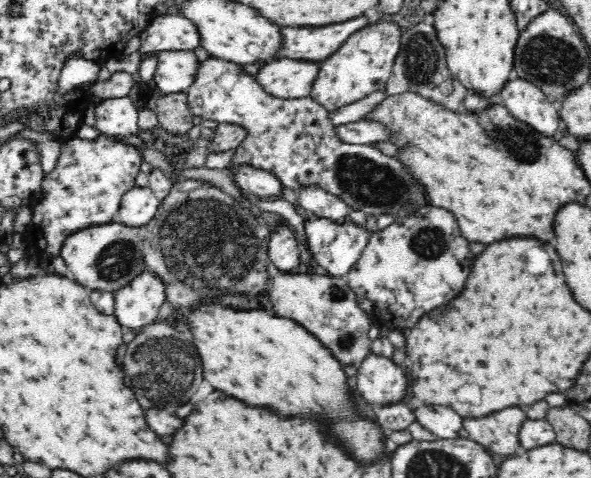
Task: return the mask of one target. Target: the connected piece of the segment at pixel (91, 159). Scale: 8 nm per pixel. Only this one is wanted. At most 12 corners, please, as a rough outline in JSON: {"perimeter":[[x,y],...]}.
{"perimeter":[[100,134],[62,146],[34,203],[26,257],[114,223],[143,168]]}

